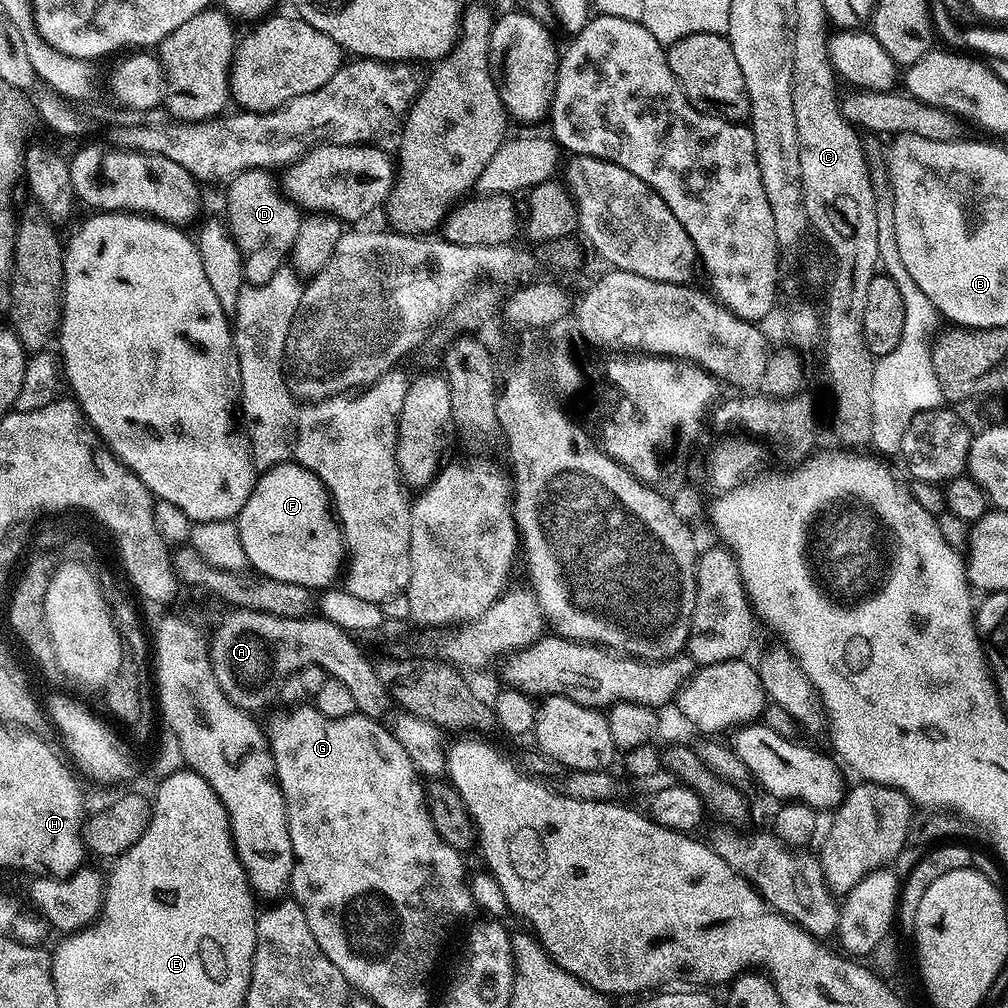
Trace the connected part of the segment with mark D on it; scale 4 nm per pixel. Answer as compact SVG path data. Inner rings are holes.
M252 169L239 172L226 184L228 201L224 204L223 215L226 217L229 234L234 238L238 250L244 253L244 278L252 286L270 282L277 270L285 267L294 246L294 238L298 238L298 226L302 219L301 209L284 195L278 187L277 177L275 180L272 176L275 175L267 169Z

